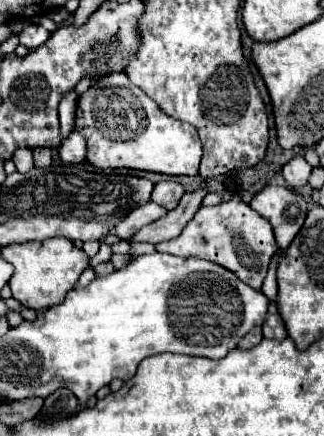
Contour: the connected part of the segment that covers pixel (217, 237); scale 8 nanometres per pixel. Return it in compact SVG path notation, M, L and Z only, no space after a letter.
M230 199L214 207L200 207L194 219L184 227L184 231L174 239L158 243L156 251L182 257L210 259L236 273L236 277L252 289L260 291L268 271L268 263L278 251L278 245L274 241L272 227L264 217L254 213L254 209L250 209L242 199Z

